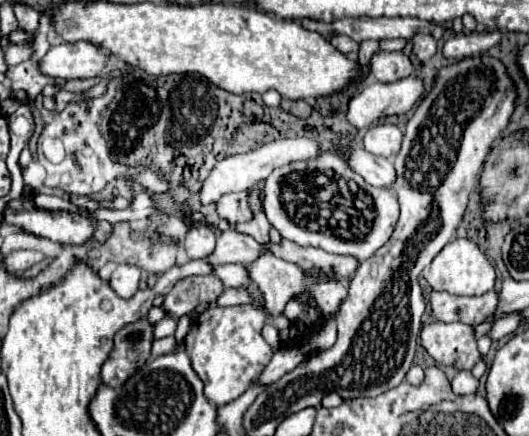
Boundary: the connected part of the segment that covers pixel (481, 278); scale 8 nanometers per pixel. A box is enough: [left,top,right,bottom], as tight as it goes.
[425,238,495,296]

